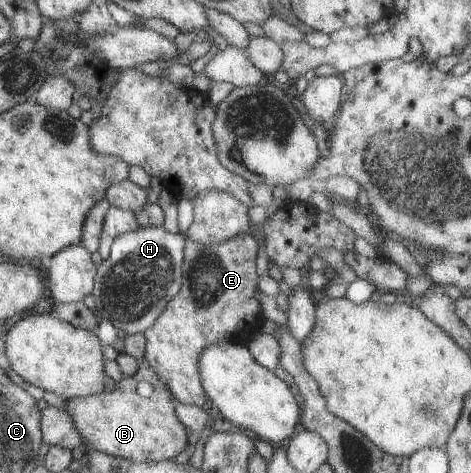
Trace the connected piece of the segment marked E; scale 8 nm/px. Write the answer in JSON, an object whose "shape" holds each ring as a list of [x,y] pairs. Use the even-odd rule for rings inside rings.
{"shape":[[[248,233],[233,235],[219,244],[199,244],[185,239],[183,245],[182,275],[179,290],[171,297],[167,306],[160,312],[154,323],[147,327],[142,335],[145,337],[143,357],[151,370],[165,381],[169,393],[180,403],[206,408],[209,406],[205,391],[197,374],[197,357],[208,344],[216,342],[247,342],[258,336],[256,328],[263,322],[259,301],[254,297],[256,285],[256,241]]]}

